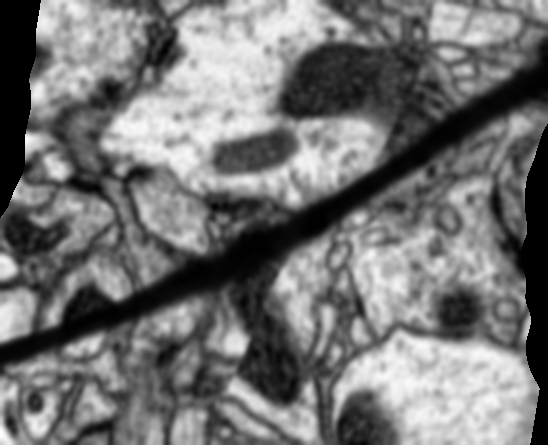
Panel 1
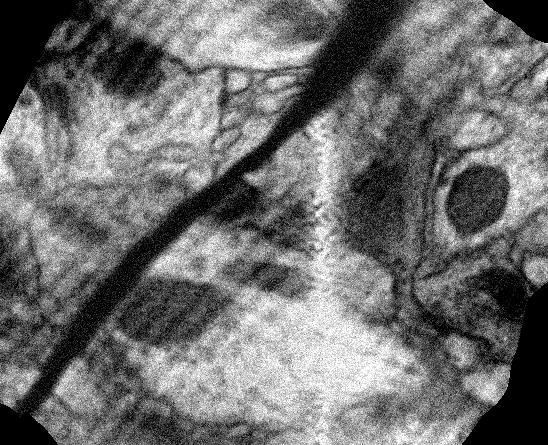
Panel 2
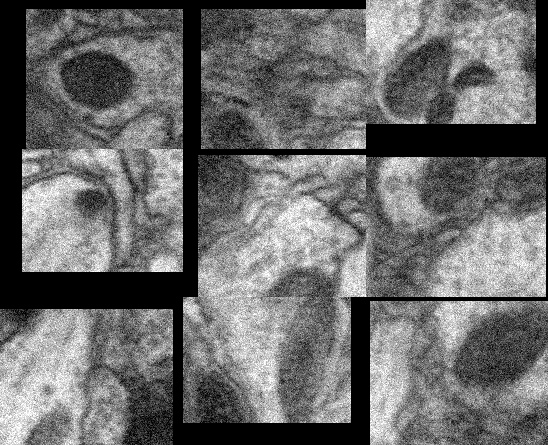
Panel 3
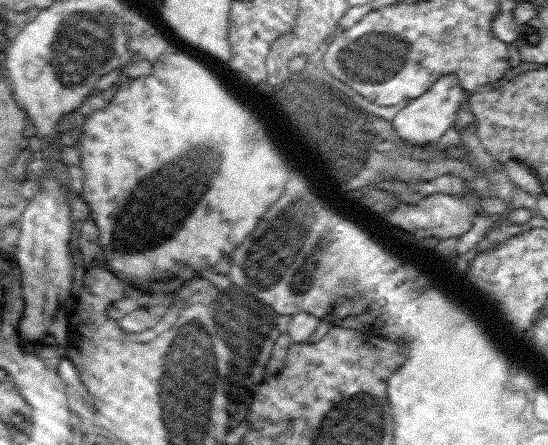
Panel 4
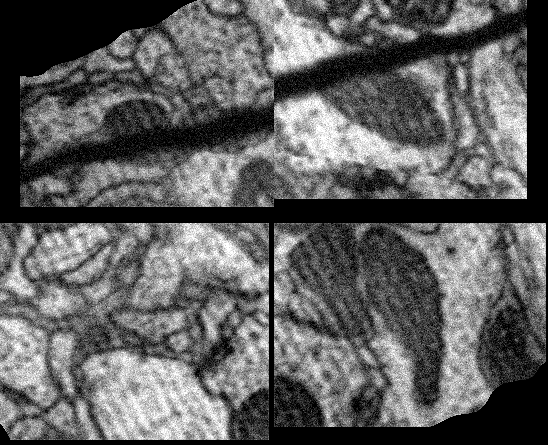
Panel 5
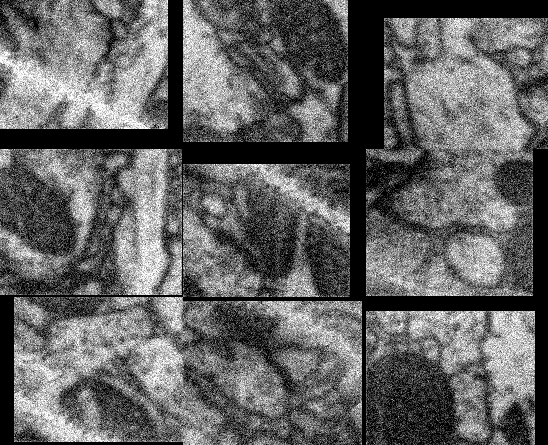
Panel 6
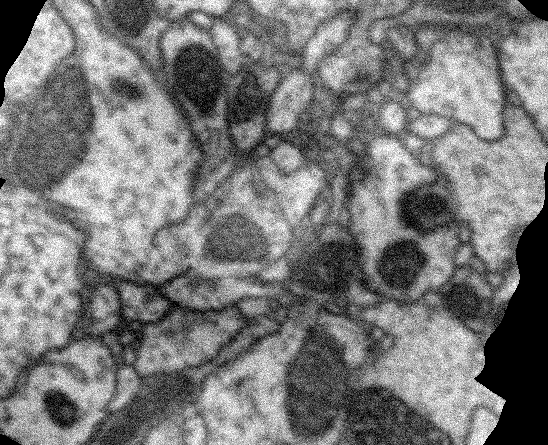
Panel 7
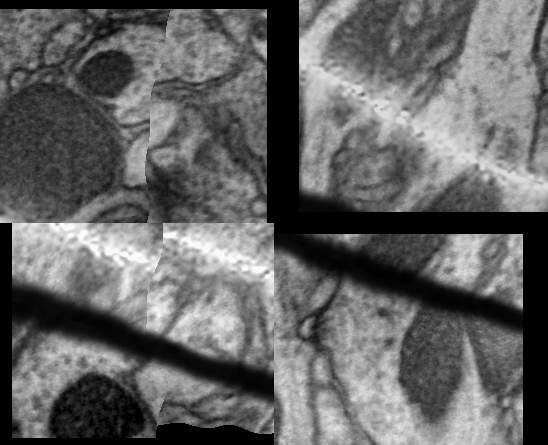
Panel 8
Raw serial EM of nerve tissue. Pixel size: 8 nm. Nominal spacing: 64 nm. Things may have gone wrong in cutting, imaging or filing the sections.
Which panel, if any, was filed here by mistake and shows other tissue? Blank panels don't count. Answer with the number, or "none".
7

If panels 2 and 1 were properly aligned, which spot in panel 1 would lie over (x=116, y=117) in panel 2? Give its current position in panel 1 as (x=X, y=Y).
(x=462, y=260)

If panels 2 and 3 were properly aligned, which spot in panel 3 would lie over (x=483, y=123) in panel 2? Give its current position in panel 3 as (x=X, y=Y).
(x=158, y=125)

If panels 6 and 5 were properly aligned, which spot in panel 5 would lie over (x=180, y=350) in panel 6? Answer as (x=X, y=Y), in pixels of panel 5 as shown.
(x=329, y=102)

